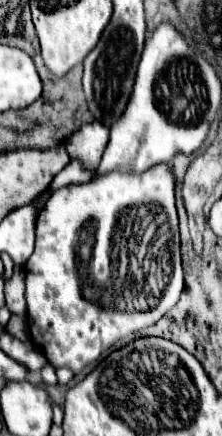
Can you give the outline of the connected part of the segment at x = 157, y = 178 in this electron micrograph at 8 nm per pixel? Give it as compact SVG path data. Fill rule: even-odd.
M158 165L158 167L152 167L152 169L140 173L140 175L110 171L106 175L98 175L98 179L94 179L94 181L90 181L86 185L62 187L62 189L54 191L54 195L48 199L46 207L42 209L42 213L40 213L40 217L36 221L36 247L34 247L34 253L26 261L26 301L28 301L30 335L32 335L34 343L42 349L42 353L46 355L46 359L54 367L70 367L74 373L80 373L88 363L96 361L100 357L100 353L106 351L108 347L112 347L116 341L124 339L130 333L136 333L140 329L146 329L150 325L158 323L176 305L180 293L184 290L184 271L179 249L178 217L176 217L176 207L174 207L174 187L176 187L176 179L174 179L174 173L172 173L172 165ZM148 203L160 205L164 209L164 213L168 215L170 225L166 223L166 215L162 215L162 211L158 211L158 207L134 207L134 205L148 205ZM118 211L124 211L118 217L118 223L142 223L146 233L156 233L154 241L160 243L160 249L158 249L156 257L166 257L168 259L166 261L168 263L166 273L168 273L169 283L164 289L164 295L162 295L161 300L154 308L145 312L133 310L124 315L122 311L101 307L100 304L85 299L82 294L82 279L78 279L78 247L86 247L86 275L90 275L90 279L94 279L94 283L104 285L106 279L110 279L112 272L110 251L112 251L112 236L114 231L118 229L118 223L116 223L116 213Z

